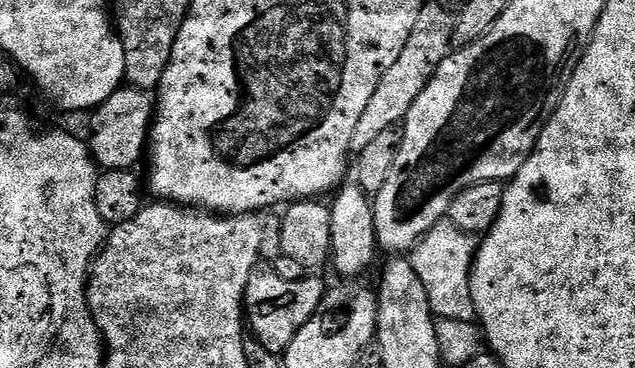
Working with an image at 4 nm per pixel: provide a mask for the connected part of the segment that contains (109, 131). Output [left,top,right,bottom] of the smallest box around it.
[88,85,156,170]

